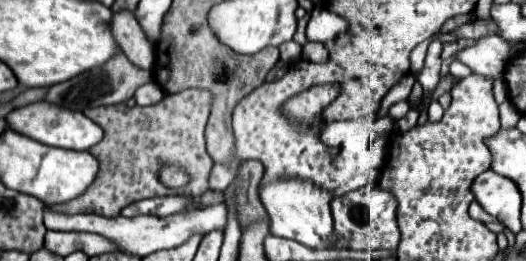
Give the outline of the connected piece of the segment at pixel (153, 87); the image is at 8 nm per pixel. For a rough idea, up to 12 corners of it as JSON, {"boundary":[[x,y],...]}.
{"boundary":[[152,81],[138,87],[138,105],[152,105],[164,97],[164,91]]}

